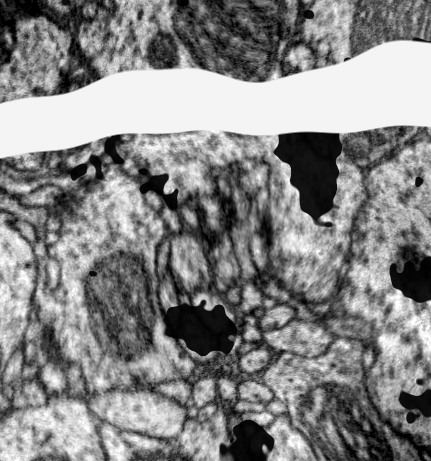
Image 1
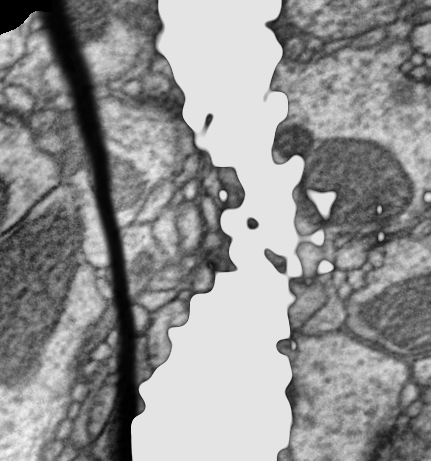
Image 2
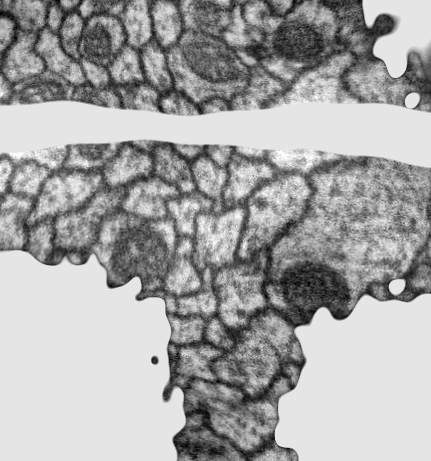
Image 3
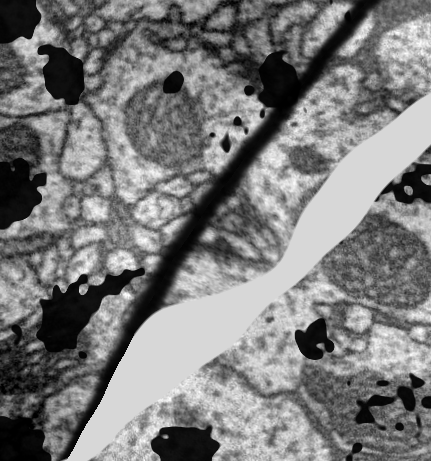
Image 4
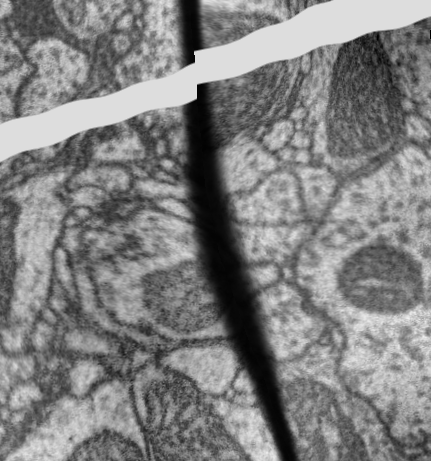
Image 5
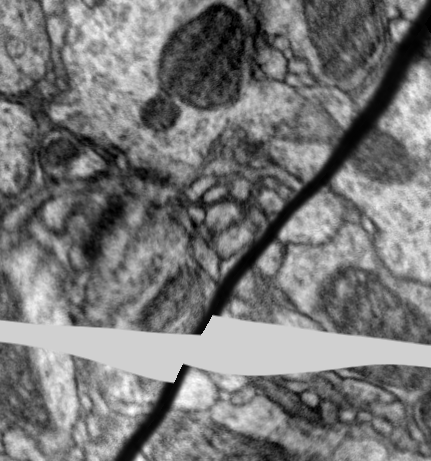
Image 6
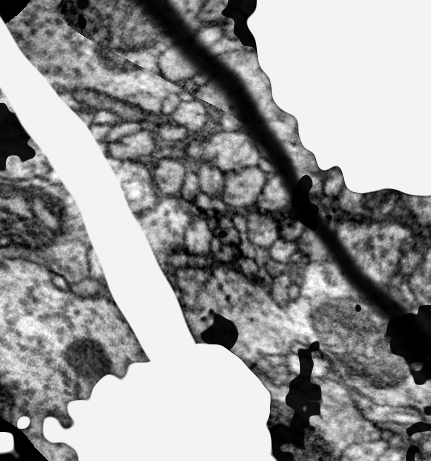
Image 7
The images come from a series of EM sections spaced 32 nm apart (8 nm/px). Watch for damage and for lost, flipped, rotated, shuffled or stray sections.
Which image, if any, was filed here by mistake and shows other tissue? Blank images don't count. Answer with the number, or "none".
3

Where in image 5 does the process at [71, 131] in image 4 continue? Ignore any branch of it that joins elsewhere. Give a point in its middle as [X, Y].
[214, 368]

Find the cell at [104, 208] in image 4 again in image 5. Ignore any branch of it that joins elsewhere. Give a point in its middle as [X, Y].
[243, 383]

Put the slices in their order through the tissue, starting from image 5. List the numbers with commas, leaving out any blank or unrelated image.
5, 2, 6, 7, 1, 4

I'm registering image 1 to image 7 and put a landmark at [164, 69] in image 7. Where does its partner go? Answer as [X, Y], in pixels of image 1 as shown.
[184, 419]

